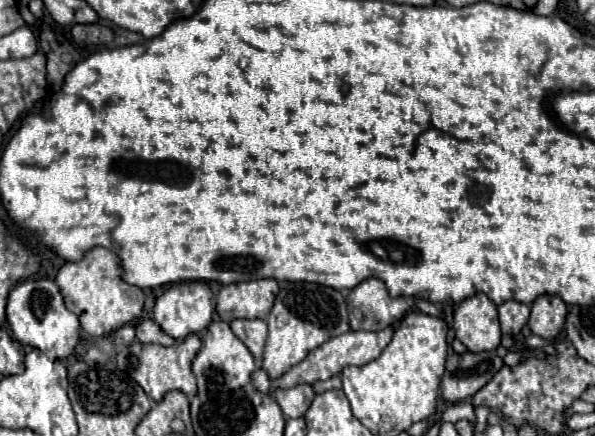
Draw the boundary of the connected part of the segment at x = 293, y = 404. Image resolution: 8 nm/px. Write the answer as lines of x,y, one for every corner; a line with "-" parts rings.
301,384
295,388
287,388
287,390
275,390
273,398
281,406
285,418
301,418
307,412
307,408
311,406
315,392
311,386

